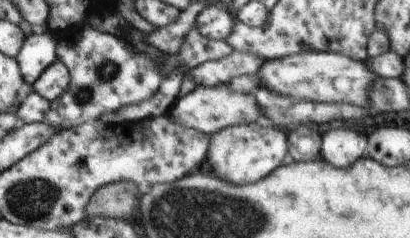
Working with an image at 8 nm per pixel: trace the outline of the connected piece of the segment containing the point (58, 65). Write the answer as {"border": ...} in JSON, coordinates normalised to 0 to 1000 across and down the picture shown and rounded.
{"border":[[[137,256],[80,353],[80,387],[132,437],[139,416],[156,403],[173,349],[176,315],[168,307],[166,282],[146,256]]]}

